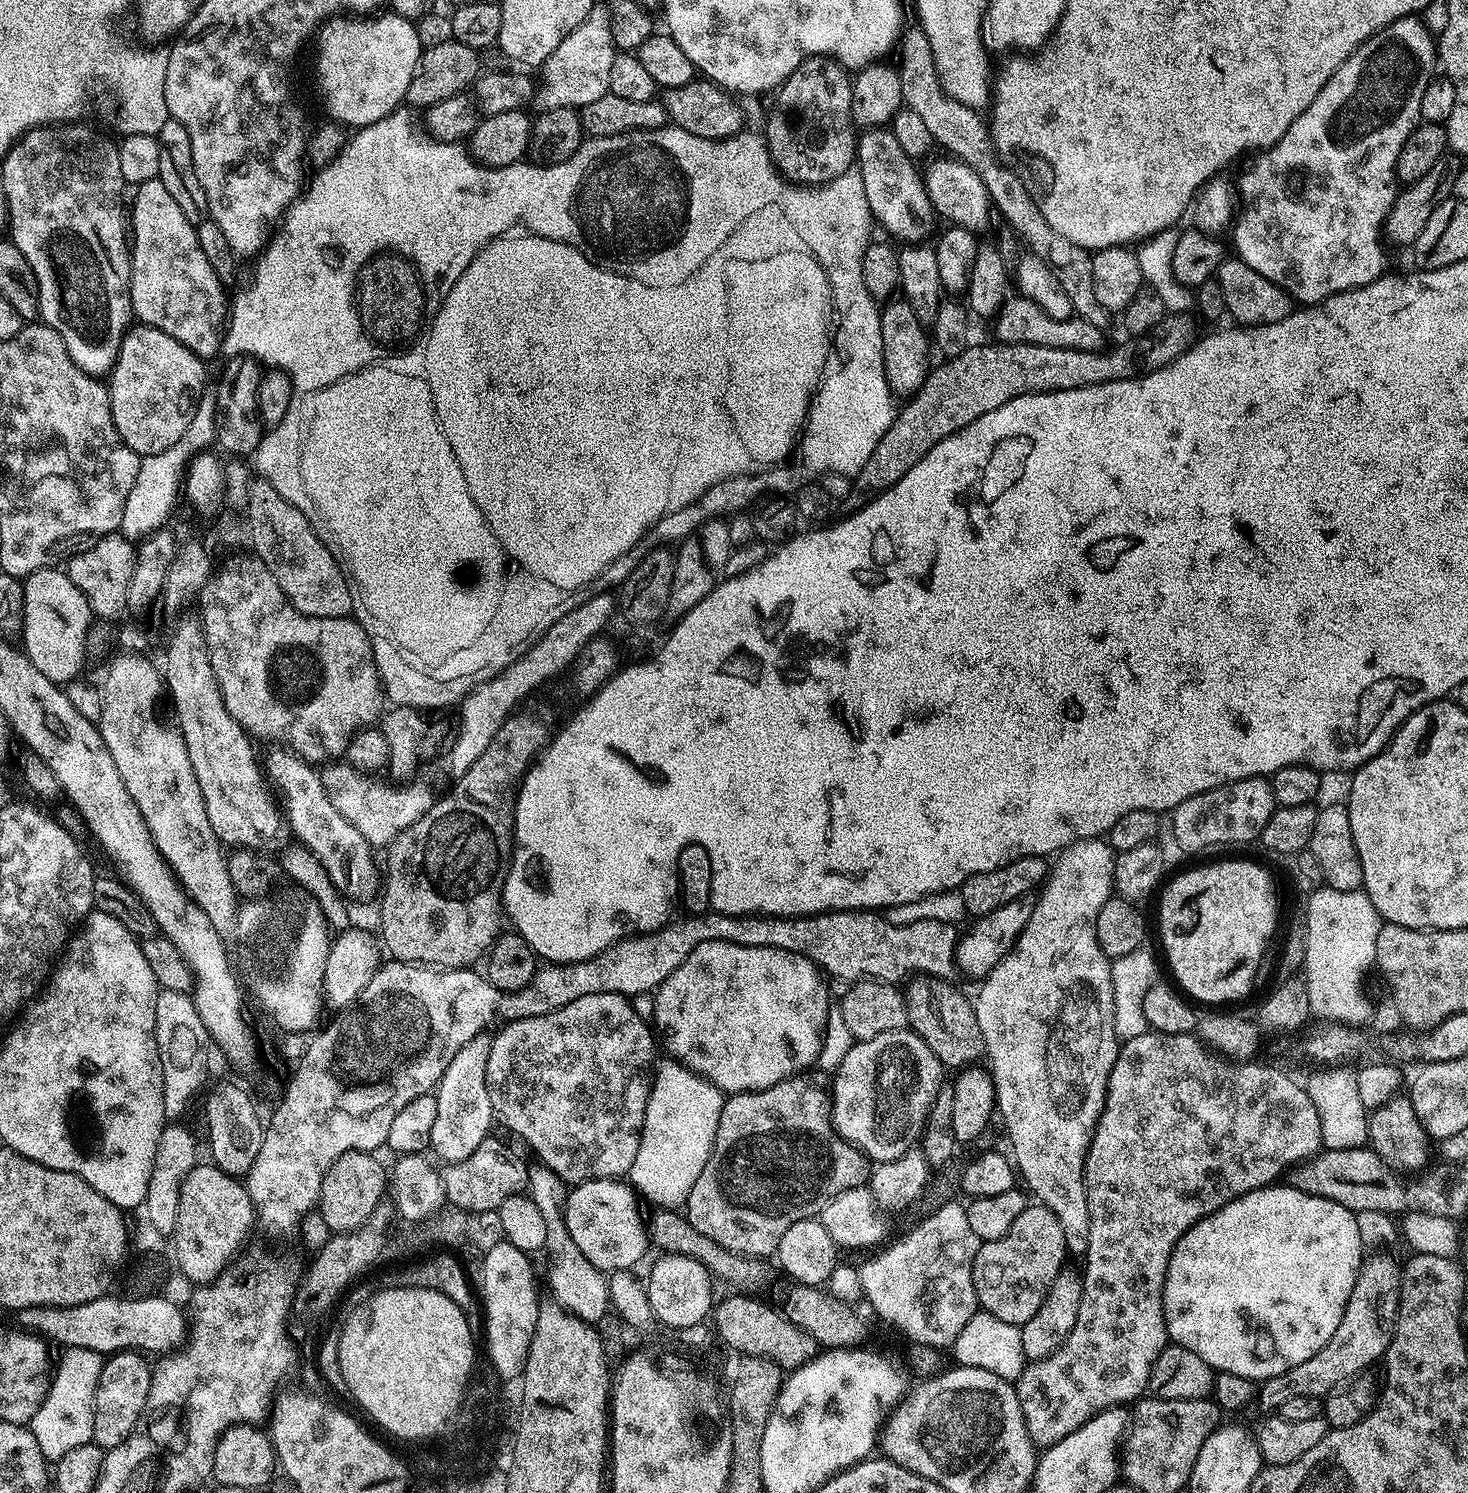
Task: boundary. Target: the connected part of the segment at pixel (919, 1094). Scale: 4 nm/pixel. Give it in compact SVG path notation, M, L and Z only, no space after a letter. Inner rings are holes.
M901 1030L899 1032L887 1032L886 1034L878 1034L878 1038L873 1040L857 1040L853 1043L850 1054L846 1054L846 1058L842 1058L842 1062L837 1066L834 1075L830 1080L830 1095L832 1097L832 1127L835 1128L837 1134L841 1136L847 1144L852 1144L859 1152L863 1152L872 1162L883 1162L886 1160L897 1160L902 1154L906 1154L921 1139L924 1123L928 1120L928 1111L934 1102L934 1098L938 1094L942 1083L942 1065L940 1060L934 1054L934 1050L930 1050L930 1046L926 1046L926 1042L917 1032L911 1030Z

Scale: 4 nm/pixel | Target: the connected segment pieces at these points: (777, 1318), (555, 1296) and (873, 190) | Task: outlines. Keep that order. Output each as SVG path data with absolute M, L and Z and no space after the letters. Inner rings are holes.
M728 1296L717 1303L714 1308L714 1331L722 1345L729 1344L744 1358L769 1360L781 1370L791 1370L811 1360L818 1351L818 1346L810 1334L806 1334L798 1326L794 1326L784 1316L783 1311L771 1308L752 1296Z
M536 1162L527 1169L526 1195L538 1206L546 1222L543 1251L548 1254L548 1288L552 1291L551 1299L579 1320L599 1322L610 1312L608 1276L599 1272L594 1262L590 1262L590 1258L578 1250L574 1238L570 1238L570 1230L566 1230L564 1204L568 1201L569 1191L569 1185L545 1164Z
M868 126L859 133L856 141L856 164L862 178L862 187L866 190L866 202L870 202L873 221L880 224L892 236L908 236L904 238L924 238L932 228L934 213L932 203L924 189L924 179L921 169L916 169L917 161L902 150L898 138L894 138L891 127Z

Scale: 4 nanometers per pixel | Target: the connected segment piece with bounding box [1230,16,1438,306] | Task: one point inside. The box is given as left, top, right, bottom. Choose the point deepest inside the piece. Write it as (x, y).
(1319, 199)

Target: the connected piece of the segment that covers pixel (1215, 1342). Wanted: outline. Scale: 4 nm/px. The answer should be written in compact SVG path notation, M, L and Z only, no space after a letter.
M1269 1186L1250 1190L1250 1194L1242 1194L1234 1198L1226 1206L1222 1206L1214 1214L1202 1218L1182 1238L1178 1238L1178 1246L1170 1254L1170 1262L1166 1270L1164 1283L1164 1317L1169 1341L1198 1354L1199 1358L1209 1364L1216 1372L1238 1374L1253 1382L1263 1382L1274 1378L1274 1374L1286 1374L1294 1366L1302 1366L1306 1358L1314 1358L1330 1338L1334 1338L1334 1330L1338 1330L1338 1322L1342 1322L1342 1314L1350 1302L1350 1294L1354 1290L1354 1282L1360 1277L1361 1267L1366 1259L1366 1249L1362 1238L1358 1238L1356 1213L1346 1210L1346 1206L1338 1206L1338 1202L1327 1200L1321 1196L1311 1196L1291 1186Z

